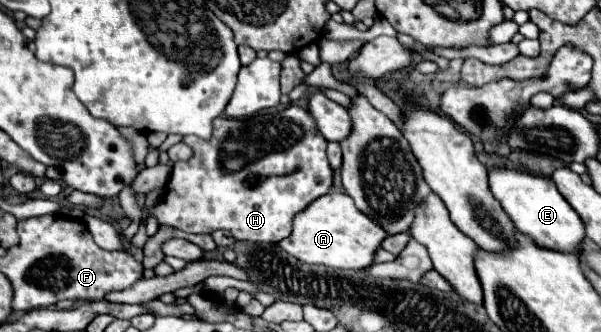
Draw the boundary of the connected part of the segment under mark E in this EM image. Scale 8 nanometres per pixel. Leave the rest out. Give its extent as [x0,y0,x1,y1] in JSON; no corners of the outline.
[488,167,584,253]

